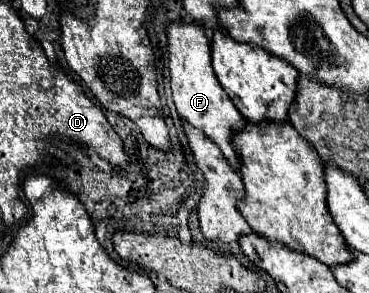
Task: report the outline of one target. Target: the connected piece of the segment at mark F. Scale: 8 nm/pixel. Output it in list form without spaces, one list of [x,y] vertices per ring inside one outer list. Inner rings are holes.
[[[174,21],[166,29],[168,37],[168,69],[172,77],[172,95],[178,109],[178,115],[184,117],[192,127],[204,131],[224,153],[228,163],[238,169],[238,157],[230,145],[230,139],[234,131],[238,131],[244,125],[244,119],[240,111],[234,107],[232,99],[222,91],[222,85],[218,83],[212,59],[210,59],[210,39],[206,35],[204,27],[198,27],[198,23],[190,21]]]

